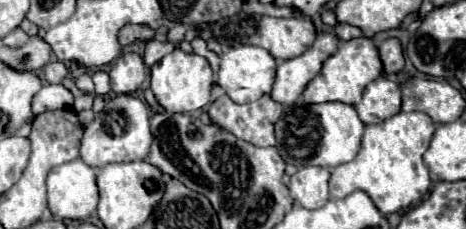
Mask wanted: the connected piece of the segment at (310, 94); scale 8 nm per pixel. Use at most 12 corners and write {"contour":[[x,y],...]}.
{"contour":[[371,39],[341,41],[305,103],[357,105],[383,73]]}

